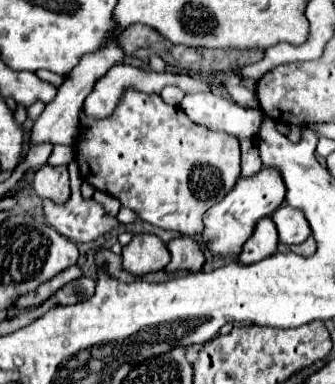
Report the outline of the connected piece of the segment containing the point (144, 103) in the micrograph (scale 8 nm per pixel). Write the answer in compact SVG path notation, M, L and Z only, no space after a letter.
M127 89L109 117L87 119L81 111L79 123L81 131L75 141L75 161L81 179L103 193L113 195L121 207L133 209L139 219L161 229L191 237L199 235L203 231L203 213L213 207L215 201L221 201L231 191L231 181L241 175L239 139L193 123L181 107L167 105L155 93L149 95L137 89Z

